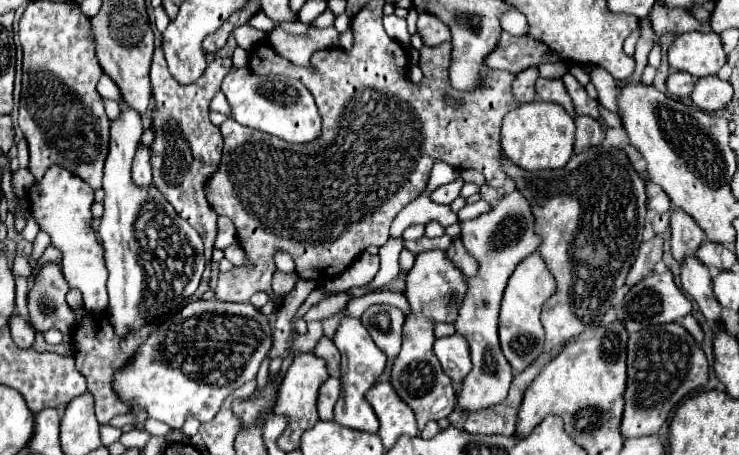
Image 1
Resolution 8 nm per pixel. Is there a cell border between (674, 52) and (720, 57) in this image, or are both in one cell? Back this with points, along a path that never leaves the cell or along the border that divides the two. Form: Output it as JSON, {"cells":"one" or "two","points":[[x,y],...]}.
{"cells":"one","points":[[720,55]]}

